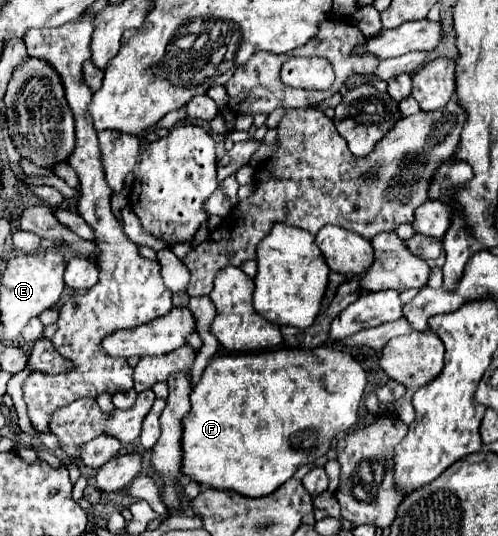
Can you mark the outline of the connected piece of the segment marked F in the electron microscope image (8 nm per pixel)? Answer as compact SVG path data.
M316 347L310 351L298 351L298 349L278 349L278 351L262 351L262 353L242 353L242 355L220 355L214 357L208 367L204 369L200 381L194 385L190 401L192 401L192 411L182 419L182 473L206 487L212 489L222 489L222 491L232 491L236 495L242 497L266 497L270 493L274 493L280 485L284 485L288 479L292 479L292 475L308 463L314 463L318 457L324 457L330 449L332 439L346 431L350 425L356 423L358 419L358 407L364 395L364 387L366 387L368 379L364 369L360 367L360 363L342 349L334 349L334 347Z

